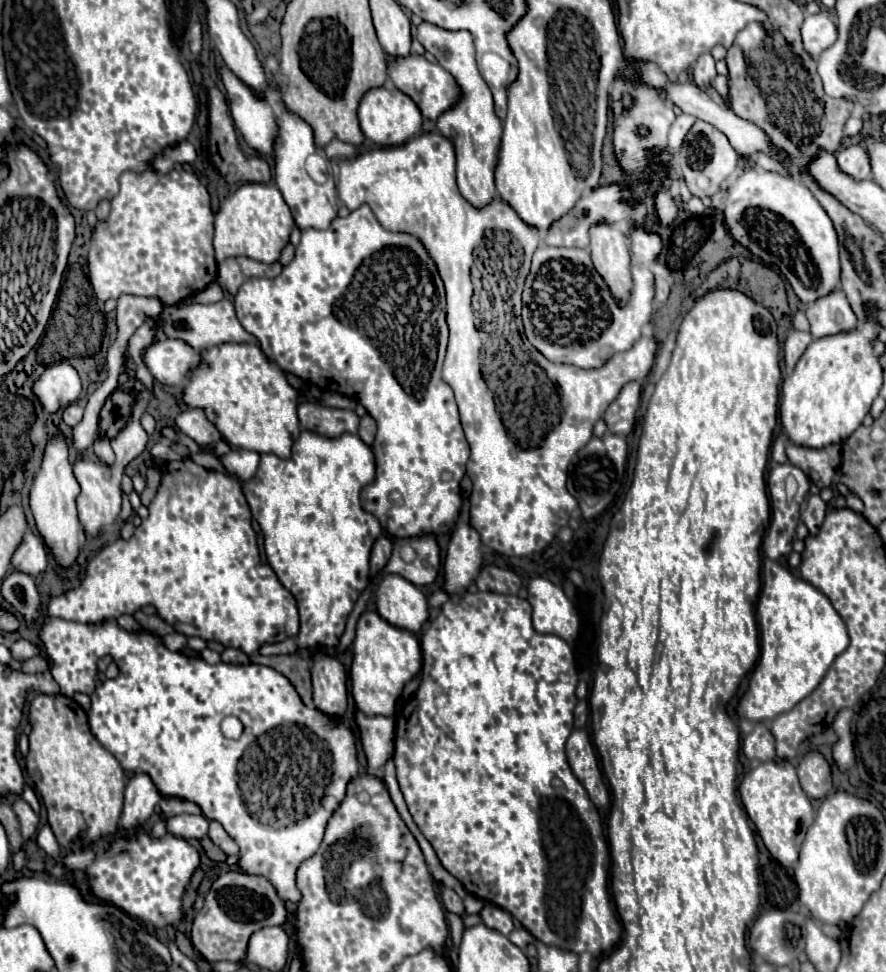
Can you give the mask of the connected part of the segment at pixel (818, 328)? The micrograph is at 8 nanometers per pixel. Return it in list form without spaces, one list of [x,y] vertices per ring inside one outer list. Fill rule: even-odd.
[[[840,288],[814,300],[814,304],[806,308],[806,316],[810,320],[810,332],[814,338],[844,332],[858,324],[858,318]]]

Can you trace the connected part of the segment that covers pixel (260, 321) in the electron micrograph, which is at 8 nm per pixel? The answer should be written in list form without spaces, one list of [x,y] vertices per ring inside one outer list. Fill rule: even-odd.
[[[362,204],[360,208],[352,210],[346,218],[336,216],[332,220],[332,224],[324,230],[316,230],[316,228],[302,230],[302,238],[300,238],[300,244],[296,246],[296,254],[292,258],[292,262],[288,266],[284,266],[282,274],[276,278],[248,278],[234,294],[234,308],[236,308],[236,318],[240,320],[244,330],[250,332],[260,342],[260,348],[264,352],[268,352],[268,356],[272,356],[272,360],[276,360],[276,364],[280,364],[280,368],[284,372],[290,372],[308,384],[316,384],[324,392],[328,390],[328,392],[346,394],[348,398],[360,402],[366,408],[366,412],[376,420],[378,432],[376,432],[374,446],[372,446],[374,458],[376,458],[376,478],[372,484],[364,486],[360,492],[362,508],[366,512],[372,512],[380,520],[380,526],[398,538],[400,536],[416,536],[416,532],[446,532],[452,526],[454,518],[458,518],[458,512],[462,506],[460,480],[466,472],[470,448],[468,448],[468,442],[466,442],[466,436],[464,436],[464,430],[460,424],[460,414],[458,414],[454,394],[440,378],[446,344],[448,344],[446,290],[444,290],[440,272],[438,272],[434,260],[430,258],[428,250],[424,248],[424,244],[412,234],[390,232],[390,230],[382,228],[382,224],[376,220],[372,210],[366,204]]]

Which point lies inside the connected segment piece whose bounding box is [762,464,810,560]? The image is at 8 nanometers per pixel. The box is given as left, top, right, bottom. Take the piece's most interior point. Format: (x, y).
(778, 542)

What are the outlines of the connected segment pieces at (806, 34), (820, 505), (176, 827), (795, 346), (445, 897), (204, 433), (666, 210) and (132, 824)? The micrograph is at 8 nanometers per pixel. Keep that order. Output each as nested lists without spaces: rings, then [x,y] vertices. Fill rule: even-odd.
[[[820,10],[818,14],[806,16],[802,24],[802,40],[804,48],[812,58],[818,58],[828,46],[832,46],[838,38],[838,28],[830,12]]]
[[[810,494],[806,498],[806,506],[804,506],[804,512],[802,512],[802,522],[808,526],[810,536],[816,536],[818,534],[824,518],[826,518],[827,510],[828,505],[820,496]]]
[[[180,814],[168,818],[168,830],[176,836],[200,840],[208,834],[208,820],[204,816],[192,816],[192,814]]]
[[[792,330],[784,342],[784,364],[788,370],[792,370],[796,366],[796,360],[802,356],[804,348],[808,348],[808,344],[812,342],[810,332],[800,332],[800,330]]]
[[[440,886],[440,896],[442,896],[442,904],[446,906],[448,912],[464,914],[464,904],[462,904],[462,900],[460,900],[460,896],[456,892],[452,892],[446,886]]]
[[[198,408],[180,412],[176,418],[176,430],[186,434],[188,438],[192,438],[202,448],[212,446],[218,440],[222,440],[220,432],[216,432],[216,428],[212,428],[212,424],[208,424],[204,412],[200,412]]]
[[[666,178],[664,188],[660,188],[658,194],[656,194],[656,214],[658,214],[662,224],[670,224],[676,218],[676,212],[678,212],[676,204],[670,196],[670,186],[672,186],[672,180]]]
[[[134,774],[132,778],[128,778],[124,790],[124,810],[120,818],[122,828],[126,830],[140,828],[154,812],[158,800],[160,792],[148,774]]]

